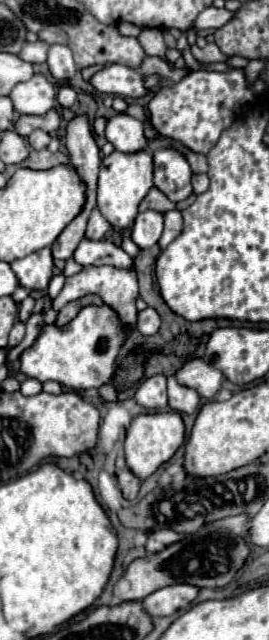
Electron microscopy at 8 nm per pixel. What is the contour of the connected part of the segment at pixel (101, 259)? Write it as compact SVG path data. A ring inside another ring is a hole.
M84 237L78 245L78 249L74 251L74 261L80 265L112 265L112 267L130 267L132 257L126 255L118 245L114 245L112 241L100 239L88 239Z

